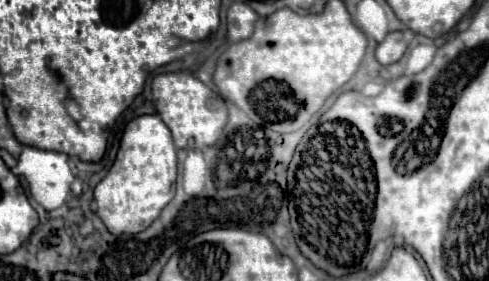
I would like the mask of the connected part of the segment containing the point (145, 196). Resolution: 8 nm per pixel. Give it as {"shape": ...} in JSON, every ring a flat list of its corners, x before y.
{"shape":[[157,114,131,120,123,132,121,148,109,174,95,186,97,216,111,234,141,232,171,202,177,178,177,148,171,130]]}

